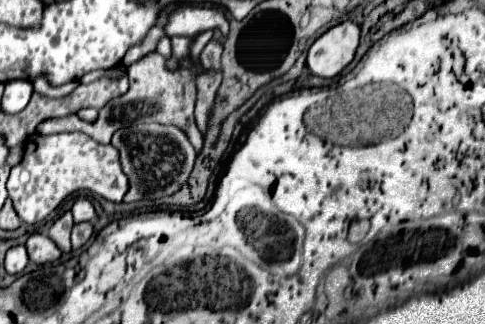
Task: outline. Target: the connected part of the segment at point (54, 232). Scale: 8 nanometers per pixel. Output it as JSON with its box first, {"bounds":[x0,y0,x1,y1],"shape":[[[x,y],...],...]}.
{"bounds":[48,211,72,253],"shape":[[[64,211],[48,229],[48,235],[50,239],[64,251],[68,253],[70,251],[70,231],[72,231],[72,213],[70,211]]]}

